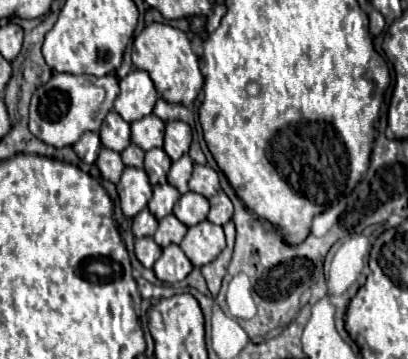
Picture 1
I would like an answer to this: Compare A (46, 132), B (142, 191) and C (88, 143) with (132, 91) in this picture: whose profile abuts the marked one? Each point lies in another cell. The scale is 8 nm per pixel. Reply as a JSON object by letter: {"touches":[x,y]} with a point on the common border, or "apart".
{"A":{"touches":[118,93]},"B":"apart","C":"apart"}

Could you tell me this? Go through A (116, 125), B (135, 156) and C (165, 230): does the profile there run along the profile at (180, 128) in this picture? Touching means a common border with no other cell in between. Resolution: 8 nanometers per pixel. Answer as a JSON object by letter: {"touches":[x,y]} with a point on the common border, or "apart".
{"A":"apart","B":"apart","C":"apart"}

